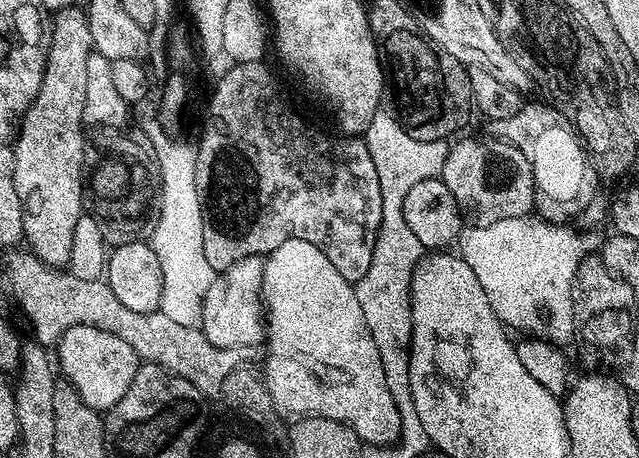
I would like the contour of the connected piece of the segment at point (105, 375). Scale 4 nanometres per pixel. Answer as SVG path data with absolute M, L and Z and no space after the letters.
M74 325L66 329L59 337L57 352L57 369L61 377L63 372L62 380L75 388L88 410L112 409L121 395L129 391L129 383L133 383L133 375L137 375L141 364L140 357L129 343L96 325Z

